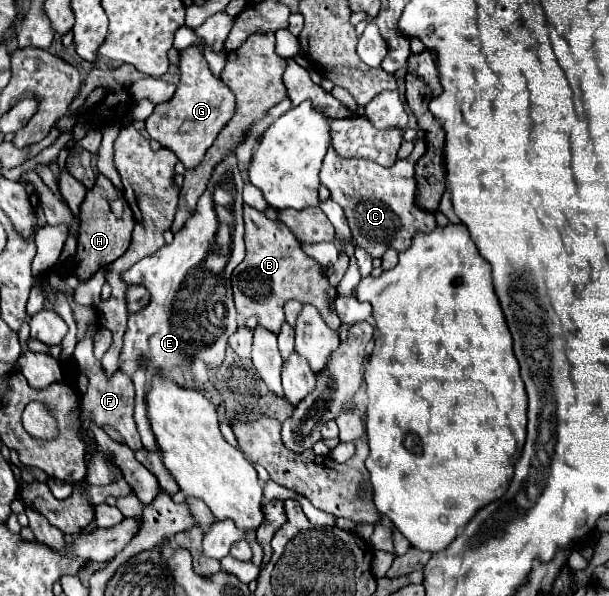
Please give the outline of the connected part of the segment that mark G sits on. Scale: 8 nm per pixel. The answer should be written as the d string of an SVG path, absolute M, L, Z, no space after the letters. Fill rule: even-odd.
M189 47L181 51L181 81L177 93L171 101L155 105L153 115L147 119L147 133L161 143L161 147L171 149L185 169L195 169L217 139L219 131L233 119L233 113L235 97L231 89L211 73L203 53L197 47Z

